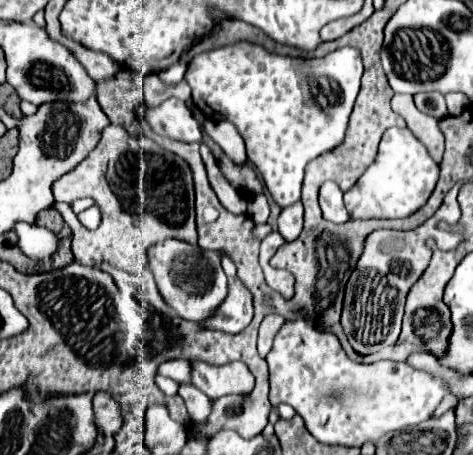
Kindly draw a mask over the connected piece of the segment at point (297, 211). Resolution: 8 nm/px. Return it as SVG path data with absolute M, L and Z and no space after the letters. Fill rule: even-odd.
M297 202L293 206L283 208L279 216L279 232L283 234L283 238L287 242L297 240L297 236L301 234L301 228L303 228L303 206Z

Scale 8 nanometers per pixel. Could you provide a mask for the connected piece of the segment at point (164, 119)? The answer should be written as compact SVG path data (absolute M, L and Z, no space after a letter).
M169 98L157 108L147 108L147 120L161 136L179 142L201 142L199 122L193 118L187 104L179 98Z

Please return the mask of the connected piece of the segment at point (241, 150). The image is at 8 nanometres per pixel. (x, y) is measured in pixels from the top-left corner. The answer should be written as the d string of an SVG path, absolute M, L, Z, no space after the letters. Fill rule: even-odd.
M207 120L207 134L213 136L213 140L221 146L221 150L225 154L229 154L229 158L235 162L243 162L247 160L245 156L245 144L241 140L241 134L237 132L237 128L229 122L213 122Z

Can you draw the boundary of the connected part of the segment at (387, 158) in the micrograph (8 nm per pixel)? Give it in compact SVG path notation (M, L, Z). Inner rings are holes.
M389 128L379 144L375 162L365 170L357 184L345 192L345 206L355 218L407 218L417 212L431 196L439 178L439 166L427 148L409 128Z

